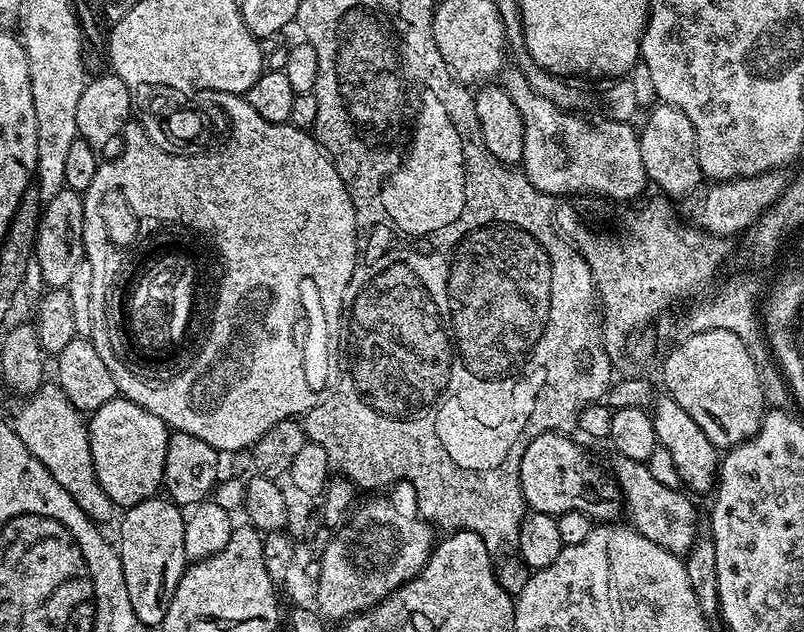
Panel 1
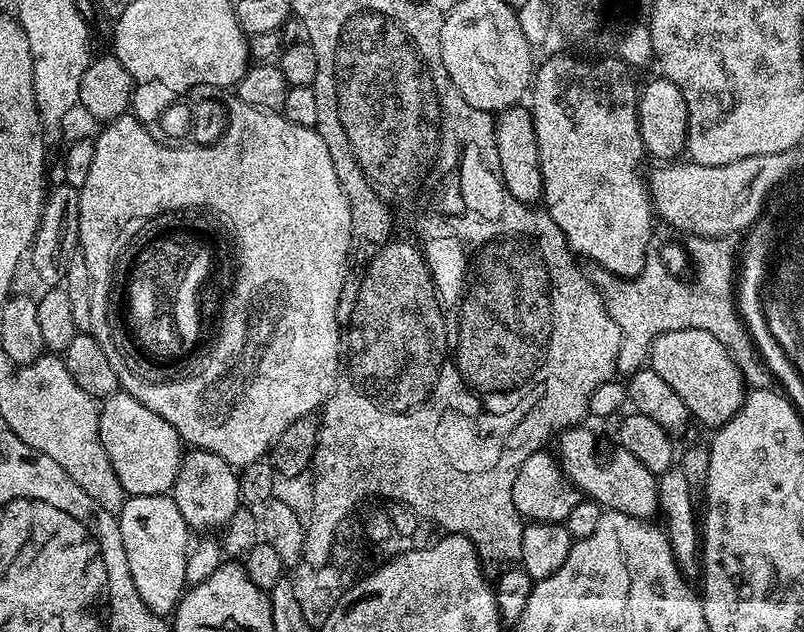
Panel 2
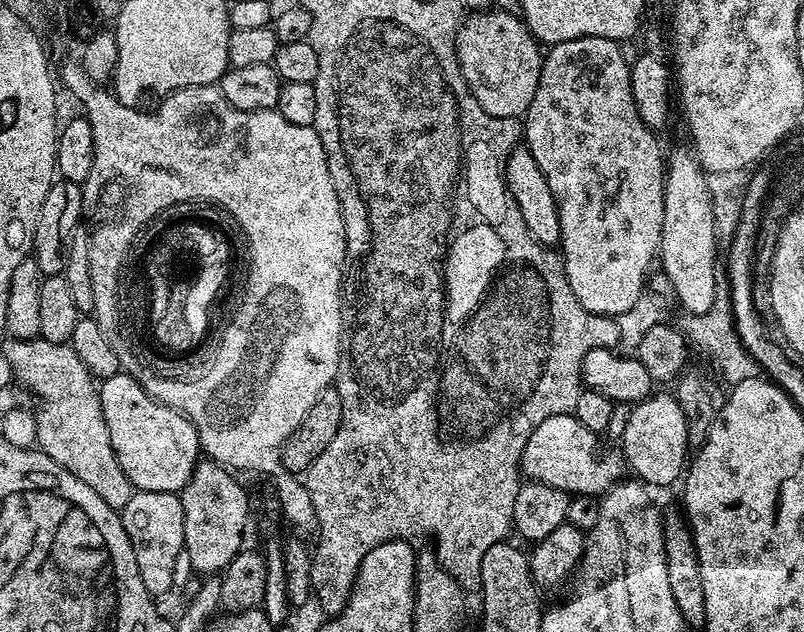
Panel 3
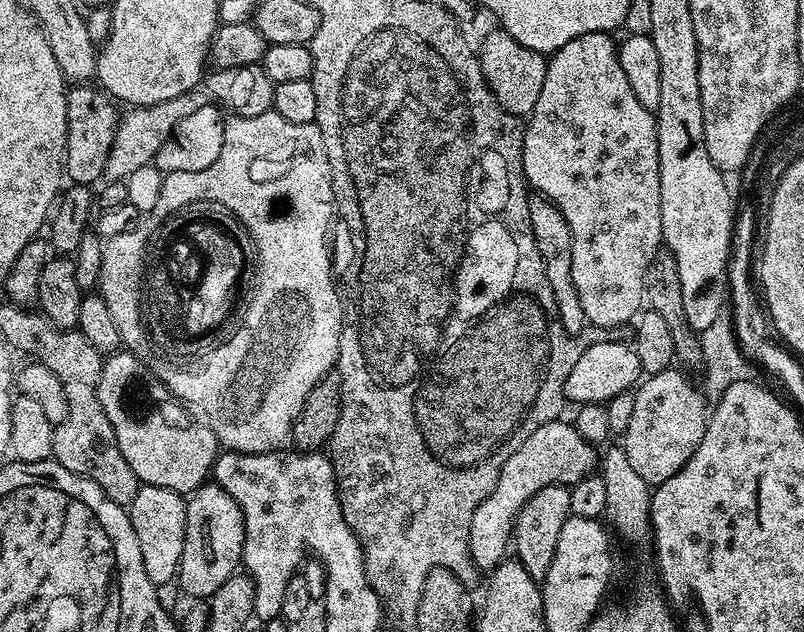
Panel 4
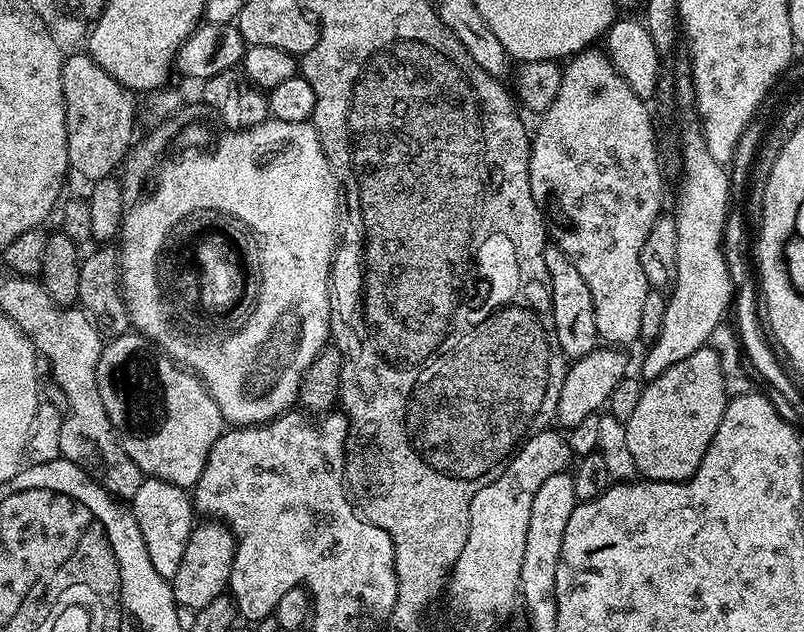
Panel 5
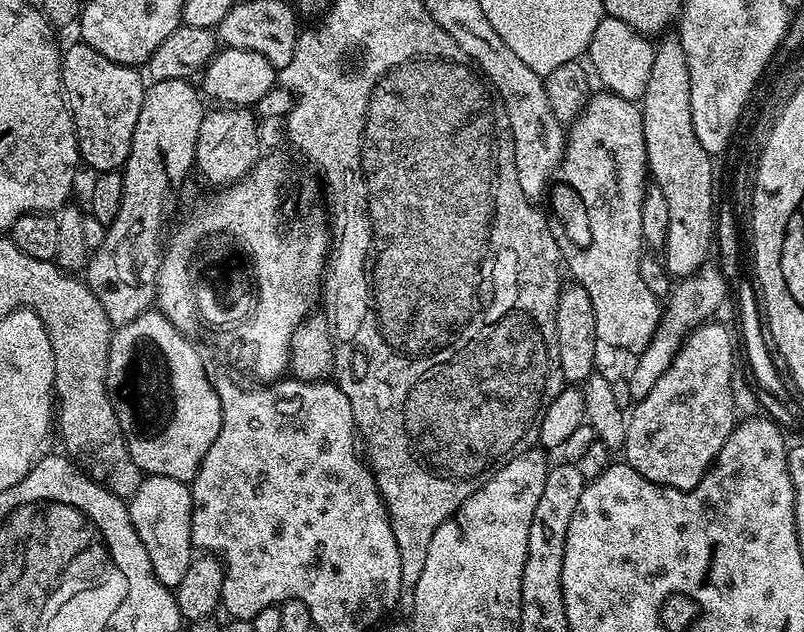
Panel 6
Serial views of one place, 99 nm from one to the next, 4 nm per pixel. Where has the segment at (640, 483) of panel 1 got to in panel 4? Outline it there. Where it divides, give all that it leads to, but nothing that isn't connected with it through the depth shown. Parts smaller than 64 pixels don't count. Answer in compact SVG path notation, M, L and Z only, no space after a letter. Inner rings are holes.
M557 418L538 426L502 466L498 474L498 486L483 500L474 512L468 545L472 551L472 563L480 570L491 570L509 555L514 540L514 521L522 506L542 486L562 484L571 486L582 478L593 475L598 468L597 445L586 442L578 434L575 423Z

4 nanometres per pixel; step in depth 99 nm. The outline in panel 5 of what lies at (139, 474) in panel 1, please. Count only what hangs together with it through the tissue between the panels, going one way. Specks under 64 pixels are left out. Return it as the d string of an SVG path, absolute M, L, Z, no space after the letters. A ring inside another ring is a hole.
M129 330L123 336L109 339L105 343L102 354L98 358L96 377L98 378L98 394L102 394L102 406L106 406L106 414L114 426L116 435L120 437L120 445L124 447L126 454L130 454L130 458L137 466L144 471L145 477L153 480L165 480L185 490L191 489L198 482L198 478L206 466L206 458L210 454L214 442L218 442L221 432L225 431L226 428L226 421L222 418L222 414L218 410L218 402L214 402L214 398L208 392L208 388L203 380L195 376L193 372L188 371L187 368L177 364L175 360L171 360L171 358L165 356L152 341L147 340L145 336L141 336L135 330Z

